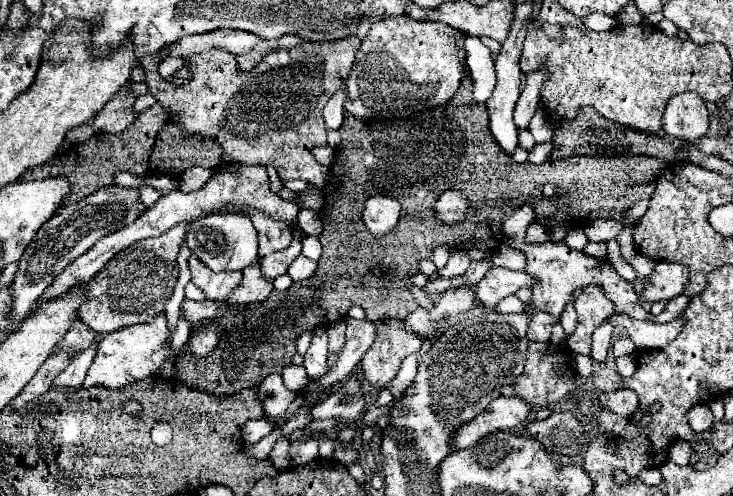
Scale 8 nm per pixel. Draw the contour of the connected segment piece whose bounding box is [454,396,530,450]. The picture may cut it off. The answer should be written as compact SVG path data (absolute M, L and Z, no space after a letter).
M500 396L492 400L490 410L478 414L474 420L470 420L470 424L462 424L462 428L454 432L454 450L468 448L470 444L478 442L486 434L492 434L504 428L516 428L526 420L528 414L530 414L530 408L522 400L514 396L510 398Z

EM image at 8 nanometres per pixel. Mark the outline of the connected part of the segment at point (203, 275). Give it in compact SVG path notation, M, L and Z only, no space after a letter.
M190 256L188 264L190 264L190 272L192 272L192 282L210 300L226 302L226 296L230 296L230 292L234 292L234 288L238 288L238 284L242 284L242 272L216 274L208 266L204 266L196 256Z

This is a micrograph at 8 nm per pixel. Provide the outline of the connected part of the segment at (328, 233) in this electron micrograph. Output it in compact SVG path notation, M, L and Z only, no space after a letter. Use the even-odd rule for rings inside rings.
M404 14L404 16L392 16L392 18L384 18L384 20L380 20L380 22L376 22L376 24L372 24L372 26L370 26L370 30L368 30L368 34L366 34L366 36L364 36L364 40L362 40L362 46L360 46L360 50L358 50L358 52L356 52L356 62L354 62L354 66L352 66L352 72L350 72L350 76L348 76L348 80L346 80L346 90L348 90L348 100L346 100L346 106L344 106L344 108L346 108L346 112L360 112L360 120L366 120L366 118L368 118L368 120L366 120L366 122L344 122L344 124L342 124L342 128L340 128L340 134L342 134L342 144L340 144L340 148L338 148L338 152L340 152L340 156L338 156L338 152L336 152L336 158L334 158L334 162L332 162L332 166L330 166L330 178L328 178L328 184L326 184L326 186L324 186L324 206L322 206L322 210L320 210L320 220L322 220L322 226L324 226L324 230L322 230L322 234L320 234L320 244L322 244L322 250L324 250L324 252L322 252L322 256L320 256L320 262L318 262L318 272L314 272L314 276L310 276L310 278L306 278L306 280L300 280L300 282L292 282L292 286L290 286L290 288L288 288L288 290L284 290L284 292L276 292L276 290L274 290L274 292L272 292L272 294L270 294L270 296L268 296L268 300L264 300L264 302L260 302L260 304L252 304L252 308L248 308L248 312L246 312L246 316L240 316L240 314L238 314L238 310L234 310L234 312L230 312L230 314L228 314L228 316L222 316L222 318L216 318L216 322L218 322L218 324L220 324L220 334L222 334L222 338L220 338L220 344L218 344L218 348L216 348L216 350L214 350L214 352L212 352L212 354L210 354L210 356L204 356L204 358L198 358L198 356L194 356L194 354L190 354L190 352L182 352L182 356L180 356L180 354L178 354L178 358L176 358L176 370L178 370L178 380L182 380L182 382L184 382L184 384L186 384L186 386L190 386L190 388L196 388L196 390L204 390L204 392L214 392L214 394L234 394L234 392L240 392L240 390L244 390L244 388L254 388L254 386L258 386L258 384L262 384L262 380L264 380L264 378L266 378L266 376L270 376L270 374L282 374L282 370L284 370L284 366L288 366L288 364L290 364L290 362L292 362L292 356L294 356L294 340L296 340L296 336L300 336L300 334L302 334L302 332L304 332L304 330L312 330L312 328L316 328L316 326L326 326L326 328L328 328L328 326L332 326L332 324L336 324L336 322L340 322L340 320L342 320L342 318L344 318L344 316L346 316L346 312L348 312L348 310L350 310L350 308L352 308L352 306L354 306L354 304L358 304L358 306L362 306L362 308L364 308L364 312L366 312L366 318L368 318L368 320L370 320L370 322L376 322L376 320L384 320L384 318L400 318L400 320L404 320L404 318L406 318L406 316L408 316L408 314L410 314L410 312L412 312L412 310L416 310L416 308L418 308L418 304L416 304L416 300L414 300L414 298L412 298L412 294L410 294L410 286L412 286L412 284L410 284L410 278L412 278L412 276L414 276L414 274L416 274L416 272L418 272L418 266L420 266L420 260L422 260L422 258L432 258L432 252L434 252L434 248L438 248L438 246L446 246L446 248L450 248L450 246L448 246L448 242L452 242L452 252L458 252L458 250L466 250L466 252L468 252L468 250L472 250L472 248L478 248L478 250L480 250L480 252L482 252L482 254L484 254L484 256L490 256L490 254L494 254L494 252L496 252L496 250L498 250L498 248L500 248L500 246L502 246L502 244L506 244L506 234L504 234L504 230L502 230L502 224L504 224L504 220L506 220L506 218L508 218L508 216L510 216L510 214L512 214L512 212L514 212L514 204L516 204L516 206L522 206L522 204L524 204L524 202L532 202L532 208L534 208L534 214L536 214L536 222L538 222L538 224L542 224L542 226L546 226L546 228L548 228L548 230L552 230L552 228L556 228L556 226L566 226L566 228L580 228L580 222L582 222L582 228L586 228L586 226L590 226L590 224L592 224L592 222L594 222L594 220L598 220L598 218L604 218L604 220L620 220L620 218L622 218L622 216L624 216L624 212L626 212L626 210L628 210L628 208L630 208L630 204L628 204L628 200L626 200L626 198L624 198L624 196L626 196L626 190L628 190L628 188L632 188L632 186L634 186L634 184L640 184L640 182L644 182L644 184L648 184L648 182L652 182L652 180L654 180L654 178L656 178L656 176L658 176L658 172L660 172L660 170L662 170L662 168L664 168L664 166L666 166L666 164L662 164L662 160L654 160L654 156L620 156L620 158L604 158L604 156L602 156L602 158L598 158L598 156L574 156L574 158L562 158L562 160L546 160L546 162L544 162L544 164L540 164L540 166L536 166L536 164L532 164L532 162L524 162L524 164L518 164L518 162L514 162L514 158L512 158L512 156L506 156L506 152L502 152L502 148L498 148L498 144L494 144L494 136L490 136L490 120L488 120L488 116L486 116L486 106L484 106L484 104L478 104L478 102L476 102L476 100L474 100L474 98L470 98L470 92L468 92L468 90L470 90L470 84L472 84L472 80L470 80L470 76L468 76L468 74L466 74L466 72L468 72L468 66L466 66L466 52L464 52L464 46L462 46L462 38L464 38L464 32L460 32L460 30L456 30L456 28L452 28L452 26L448 26L448 24L442 24L442 22L430 22L430 20L414 20L414 18L410 18L410 16L406 16L406 14ZM459 86L460 86L460 90L464 90L464 94L466 94L466 96L468 96L468 98L466 98L466 108L462 108L462 110L466 110L466 112L454 112L454 110L458 110L458 106L452 106L452 100L450 100L450 99L451 99L451 98L452 98L452 97L453 97L453 96L454 96L454 94L455 94L455 93L456 93L456 96L460 96L460 94L458 94L458 92L456 92L456 91L457 91L457 90L458 90L458 88L459 88ZM546 182L558 182L558 186L560 186L560 192L562 192L562 194L560 194L560 198L556 198L556 200L546 200L546 198L544 198L544 196L542 196L542 186L544 186L544 184L546 184ZM446 190L458 190L458 192L462 192L462 194L464 194L464 196L466 196L466 198L468 198L468 200L470 200L470 210L468 210L468 212L466 212L466 216L464 216L464 220L462 220L462 222L460 222L460 224L458 224L458 226L444 226L444 224L442 224L442 222L438 222L438 220L436 220L436 216L434 216L434 202L436 202L436 200L438 200L438 196L440 196L440 194L442 194L442 192L446 192ZM374 194L384 194L384 196L392 196L392 198L396 198L396 200L398 200L398 202L400 202L400 204L402 204L402 214L400 214L400 220L398 220L398 224L396 224L396 226L394 226L394 228L392 228L392 232L388 232L388 234L384 234L384 236L374 236L374 234L370 234L370 232L368 232L368 228L366 228L366 226L364 226L364 222L362 222L362 212L364 212L364 204L366 204L366 200L368 200L368 198L370 198L370 196L374 196ZM378 266L384 266L384 268L386 268L386 272L394 272L394 276L374 276L374 274L372 274L372 270L374 270L374 268L378 268Z

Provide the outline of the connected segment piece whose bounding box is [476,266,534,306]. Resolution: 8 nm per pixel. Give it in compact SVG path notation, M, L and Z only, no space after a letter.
M490 268L476 286L476 298L484 306L494 306L504 296L514 294L522 286L532 286L532 276L526 272L512 272L508 268Z

